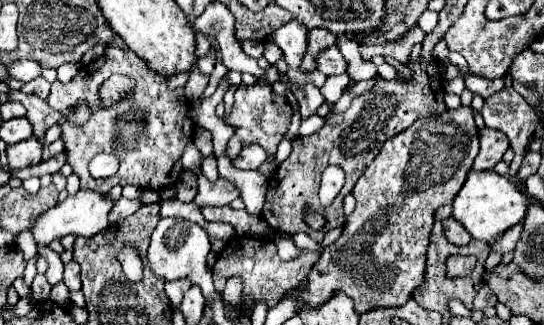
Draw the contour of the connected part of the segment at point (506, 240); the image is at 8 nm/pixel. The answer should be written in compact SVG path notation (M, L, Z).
M514 226L512 230L508 230L508 234L502 234L500 236L500 242L496 242L496 246L490 246L494 252L500 252L500 254L504 254L504 252L508 252L508 250L514 250L514 246L516 246L516 242L520 240L520 234L522 234L522 226Z

